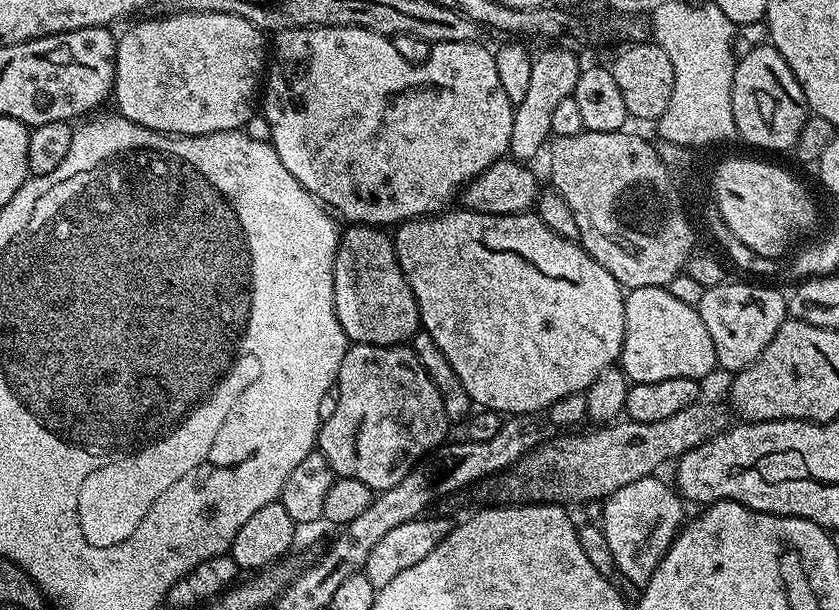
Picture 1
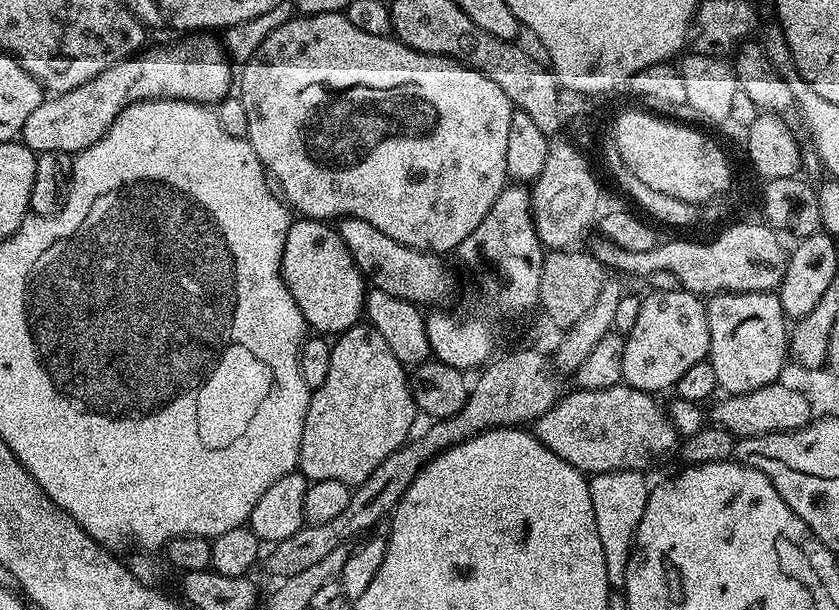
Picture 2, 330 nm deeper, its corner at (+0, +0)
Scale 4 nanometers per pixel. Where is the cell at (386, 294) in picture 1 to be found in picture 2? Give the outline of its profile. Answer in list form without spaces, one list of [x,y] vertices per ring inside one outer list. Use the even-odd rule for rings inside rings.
[[[307,218],[293,219],[288,226],[280,273],[284,275],[284,281],[294,302],[298,302],[298,310],[302,310],[305,325],[309,329],[320,334],[339,334],[361,323],[364,316],[366,281],[350,250],[346,250],[346,242],[342,242],[339,231],[331,223]]]

